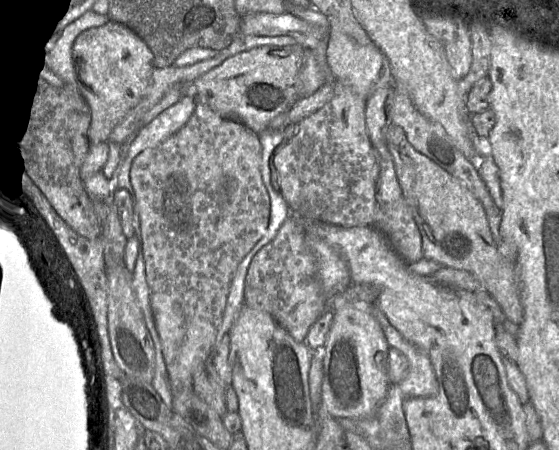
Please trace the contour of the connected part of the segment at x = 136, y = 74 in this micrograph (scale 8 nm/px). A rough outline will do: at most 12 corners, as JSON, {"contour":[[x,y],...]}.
{"contour":[[110,20],[78,35],[72,60],[90,142],[146,94],[154,55]]}

